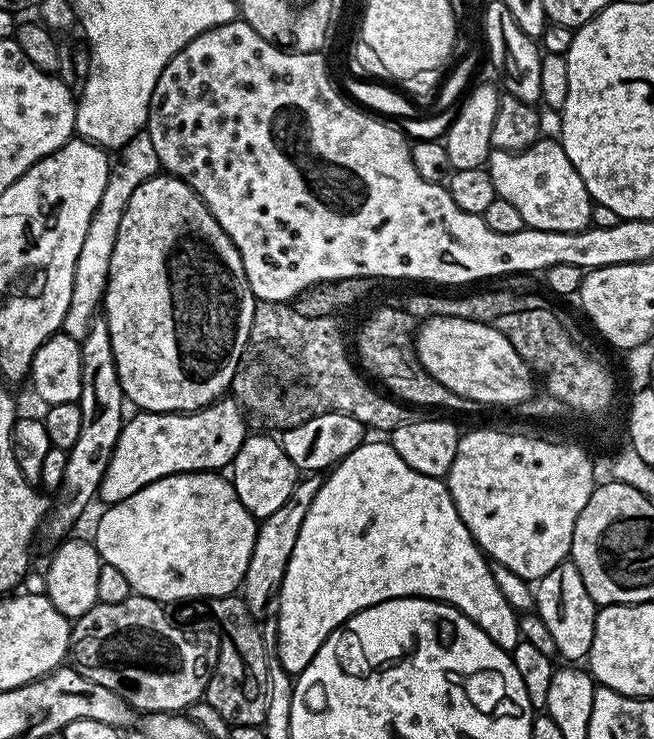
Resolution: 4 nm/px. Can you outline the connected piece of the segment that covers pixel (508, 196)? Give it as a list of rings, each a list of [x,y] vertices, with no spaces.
[[[541,138],[520,152],[493,150],[488,153],[486,167],[497,197],[518,209],[527,227],[551,232],[581,232],[591,225],[593,198],[570,158],[566,158],[566,150],[559,139]]]

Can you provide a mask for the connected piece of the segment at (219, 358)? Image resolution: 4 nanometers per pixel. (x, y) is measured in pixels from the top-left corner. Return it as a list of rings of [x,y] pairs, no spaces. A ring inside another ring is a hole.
[[[157,174],[151,176],[134,194],[130,194],[128,204],[124,207],[122,222],[118,226],[118,234],[114,242],[114,250],[108,267],[108,287],[105,288],[102,297],[104,312],[102,318],[108,323],[110,334],[110,346],[114,350],[114,362],[118,370],[120,385],[124,391],[125,401],[133,404],[133,409],[141,412],[197,412],[207,404],[213,404],[221,399],[231,389],[232,379],[240,365],[242,346],[247,344],[250,326],[254,322],[256,295],[250,290],[248,279],[244,276],[242,258],[234,246],[234,242],[225,234],[216,223],[216,219],[208,213],[208,207],[200,201],[200,195],[192,189],[192,185],[186,180],[179,180],[177,176]],[[164,228],[200,228],[189,240],[184,240],[180,245],[168,245],[164,241]]]

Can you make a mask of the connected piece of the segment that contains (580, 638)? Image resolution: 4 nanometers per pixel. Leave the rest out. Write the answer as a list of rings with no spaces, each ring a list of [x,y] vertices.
[[[565,562],[554,566],[554,570],[550,570],[550,574],[546,574],[535,585],[536,606],[534,609],[535,615],[542,618],[542,622],[546,624],[546,630],[550,632],[550,638],[554,638],[554,646],[557,653],[562,657],[565,656],[565,661],[580,662],[585,659],[590,650],[590,646],[594,640],[594,622],[596,621],[596,613],[598,606],[590,598],[590,594],[586,590],[586,582],[582,582],[582,574],[578,574],[578,570],[571,562]]]

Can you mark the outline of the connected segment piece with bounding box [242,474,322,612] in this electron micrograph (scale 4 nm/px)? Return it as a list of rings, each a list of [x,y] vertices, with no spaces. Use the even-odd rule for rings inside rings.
[[[308,474],[297,483],[294,494],[282,506],[282,510],[274,510],[274,514],[263,517],[259,521],[256,530],[254,550],[250,554],[248,569],[244,575],[242,593],[248,608],[252,612],[260,612],[268,604],[268,599],[273,599],[274,593],[279,589],[281,580],[284,579],[284,571],[288,565],[288,559],[292,557],[294,542],[298,542],[298,530],[302,530],[302,522],[306,518],[306,510],[310,510],[310,502],[314,502],[314,494],[318,494],[321,477],[316,474]]]

